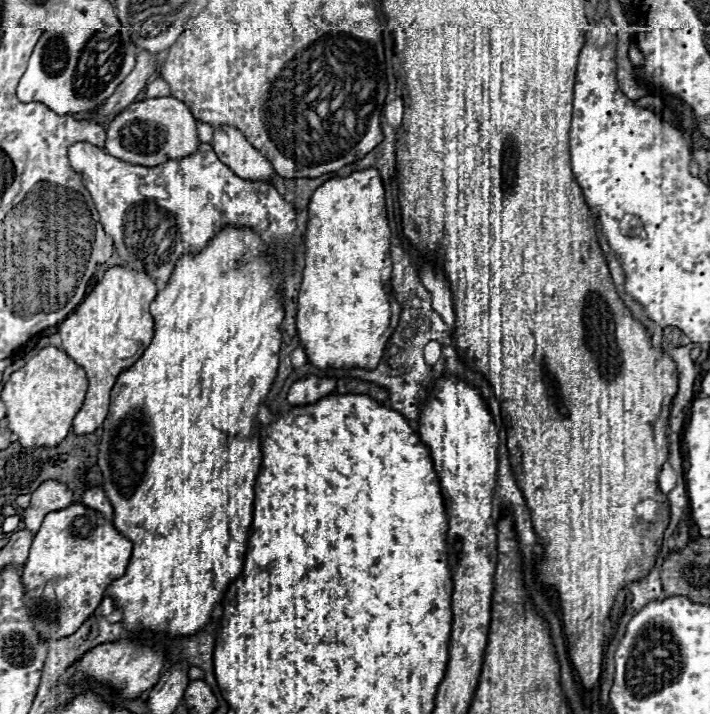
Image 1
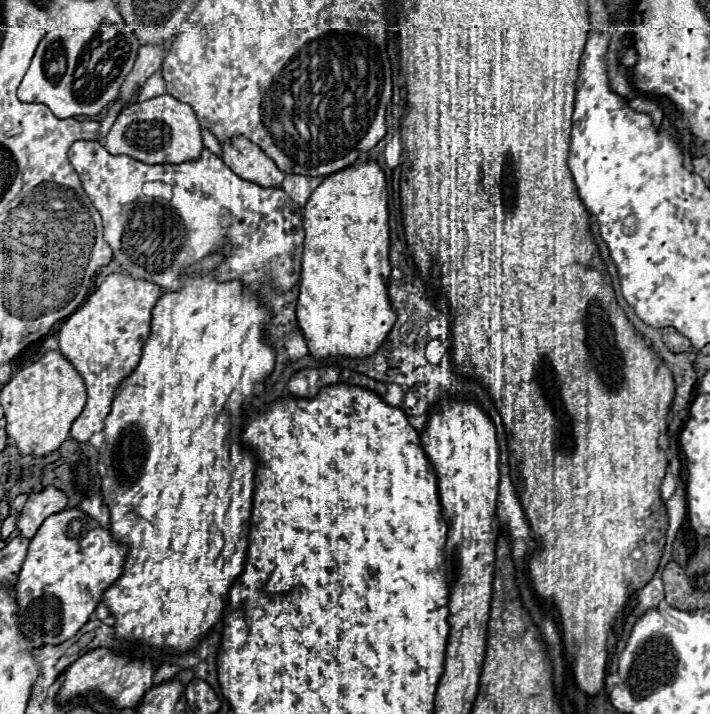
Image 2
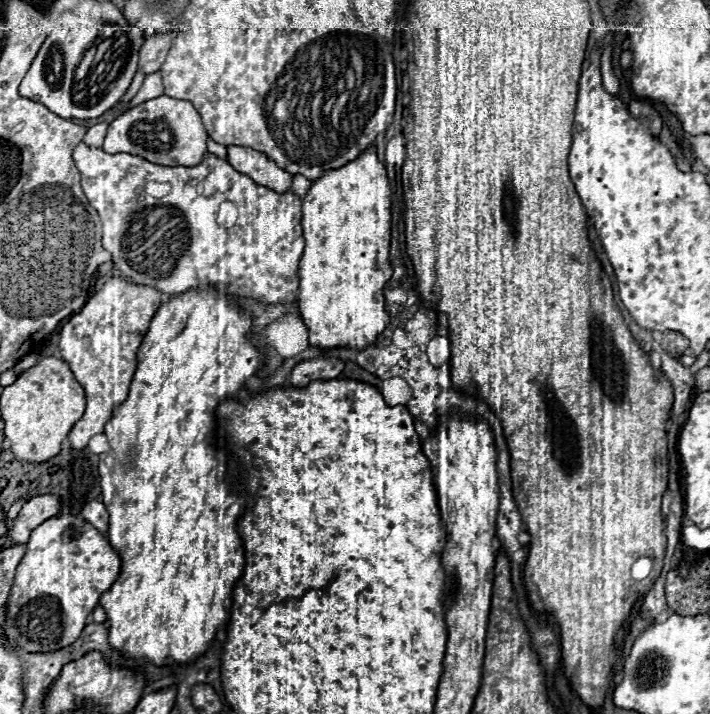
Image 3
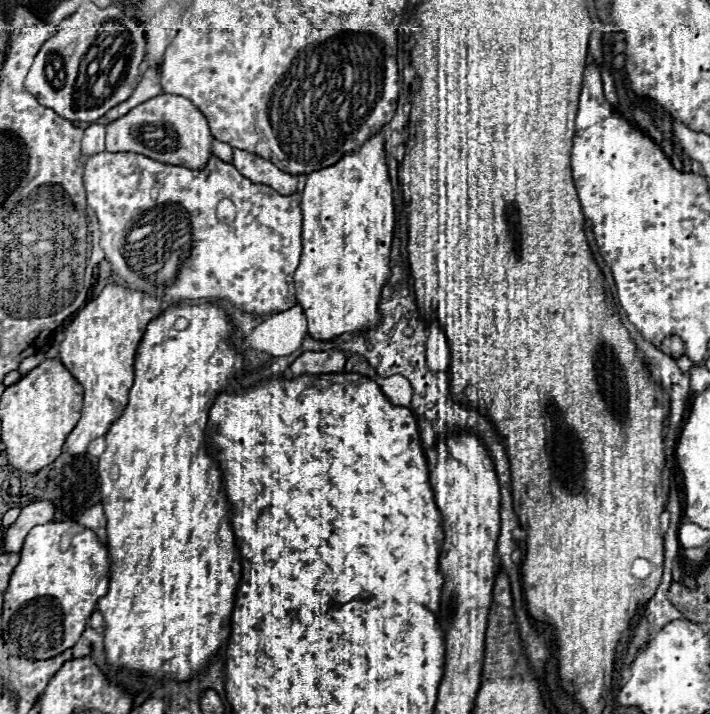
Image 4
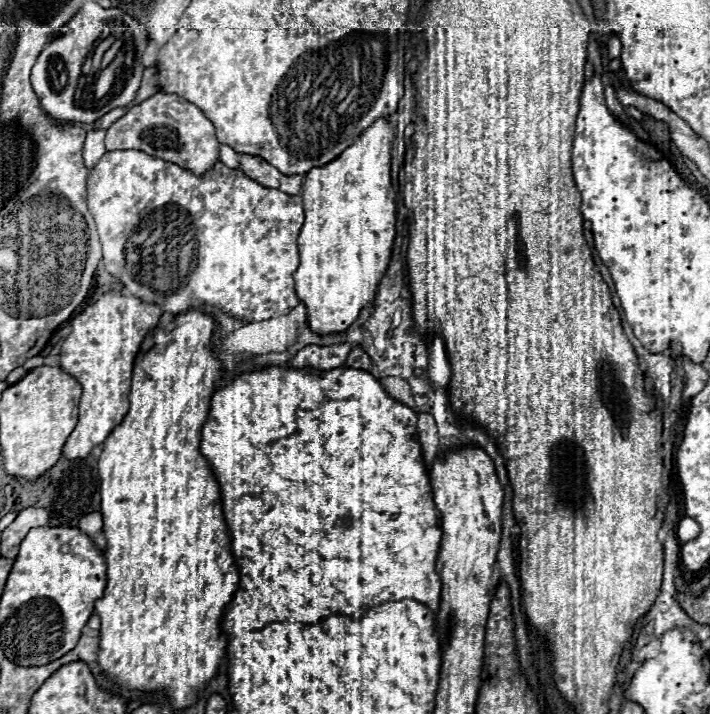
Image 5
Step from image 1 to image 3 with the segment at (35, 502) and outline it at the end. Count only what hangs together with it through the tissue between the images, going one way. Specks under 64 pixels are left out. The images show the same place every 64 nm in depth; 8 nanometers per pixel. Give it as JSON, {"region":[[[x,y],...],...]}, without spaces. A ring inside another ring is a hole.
{"region":[[[42,494],[42,496],[32,496],[26,500],[24,508],[20,510],[18,518],[10,526],[10,540],[12,544],[24,544],[30,538],[30,532],[46,522],[48,518],[54,518],[62,508],[62,500],[52,494]]]}

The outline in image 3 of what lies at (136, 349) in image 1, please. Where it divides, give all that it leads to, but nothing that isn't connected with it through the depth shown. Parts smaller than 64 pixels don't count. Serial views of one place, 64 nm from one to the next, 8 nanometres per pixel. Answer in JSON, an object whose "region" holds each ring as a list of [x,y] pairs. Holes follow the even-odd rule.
{"region":[[[108,278],[104,286],[78,310],[60,330],[60,356],[66,360],[86,390],[86,412],[70,430],[70,446],[82,450],[94,434],[104,432],[112,410],[126,400],[128,386],[134,376],[136,352],[148,330],[148,324],[162,302],[156,288],[132,284],[126,278]]]}

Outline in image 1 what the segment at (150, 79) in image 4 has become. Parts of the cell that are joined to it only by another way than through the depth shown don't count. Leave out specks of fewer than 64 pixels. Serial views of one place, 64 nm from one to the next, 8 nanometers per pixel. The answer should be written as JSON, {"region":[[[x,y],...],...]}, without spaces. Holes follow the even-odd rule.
{"region":[[[158,78],[158,80],[148,84],[146,98],[158,98],[158,96],[168,96],[168,94],[170,94],[170,88],[168,88],[168,84],[162,78]]]}

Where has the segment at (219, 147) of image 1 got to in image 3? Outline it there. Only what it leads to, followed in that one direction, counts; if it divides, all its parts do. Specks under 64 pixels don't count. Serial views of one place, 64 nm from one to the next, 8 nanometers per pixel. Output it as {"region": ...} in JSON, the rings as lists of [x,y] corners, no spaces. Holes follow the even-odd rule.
{"region":[[[228,146],[226,160],[236,172],[252,178],[256,184],[276,192],[288,192],[292,174],[278,168],[276,162],[262,152],[248,146]]]}

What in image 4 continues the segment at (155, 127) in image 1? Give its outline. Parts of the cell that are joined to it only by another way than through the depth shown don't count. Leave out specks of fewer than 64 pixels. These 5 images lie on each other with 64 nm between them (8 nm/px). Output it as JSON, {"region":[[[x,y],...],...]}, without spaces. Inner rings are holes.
{"region":[[[160,94],[106,126],[108,152],[140,152],[152,160],[192,170],[200,170],[208,162],[212,156],[212,140],[214,138],[202,112],[196,110],[190,100],[170,94]]]}

